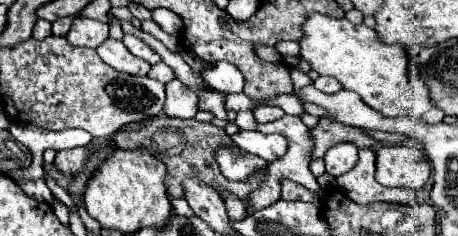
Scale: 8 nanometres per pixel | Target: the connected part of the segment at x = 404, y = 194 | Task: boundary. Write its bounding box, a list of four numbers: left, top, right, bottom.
[336,150,416,206]

